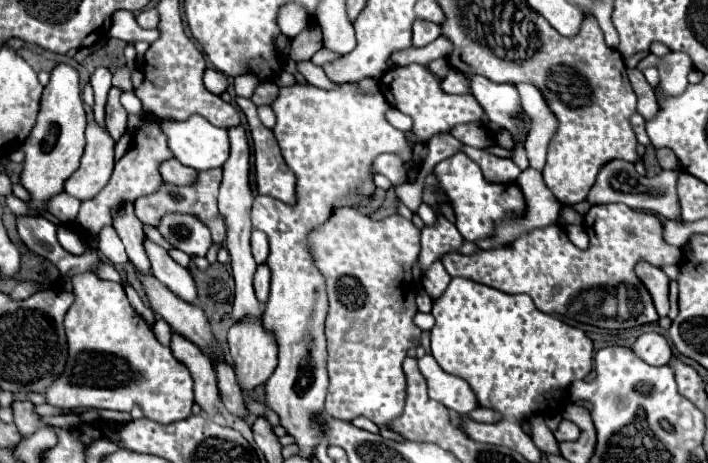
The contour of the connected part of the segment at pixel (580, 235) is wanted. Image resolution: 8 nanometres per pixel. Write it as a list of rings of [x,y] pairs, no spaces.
[[[569,225],[567,235],[571,242],[580,249],[586,249],[589,246],[589,237],[582,226]]]

